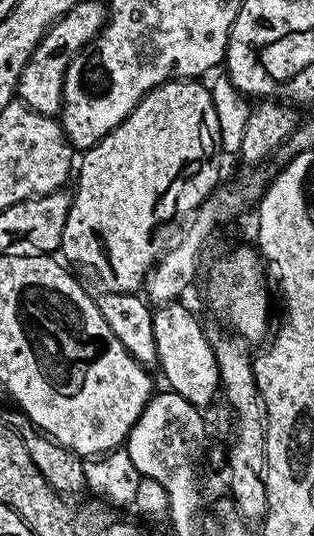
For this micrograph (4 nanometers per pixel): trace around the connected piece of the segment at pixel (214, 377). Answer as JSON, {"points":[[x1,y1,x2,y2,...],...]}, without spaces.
{"points":[[181,301,158,306,153,311,153,336,157,350,156,366,165,374,168,390,179,393,191,405,205,409,219,395,221,378,215,361,210,336,205,336,201,323,184,307]]}

